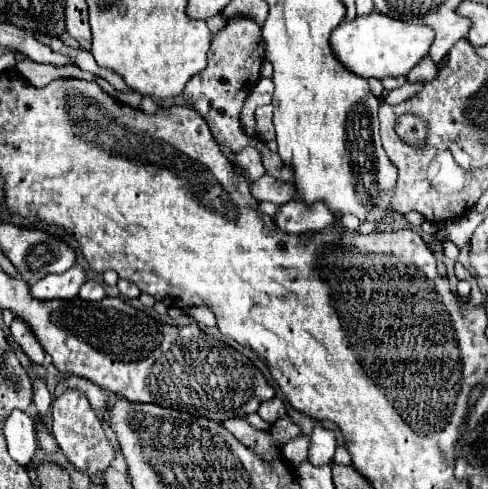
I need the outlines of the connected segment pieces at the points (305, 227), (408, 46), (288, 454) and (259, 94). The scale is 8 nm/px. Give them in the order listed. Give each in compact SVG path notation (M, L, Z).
M291 200L279 206L277 214L273 216L273 222L285 234L305 234L309 230L319 232L327 228L331 224L331 214L327 212L327 208L323 208L323 204L315 204L315 208L307 212L303 204Z
M375 14L357 16L351 22L341 22L331 32L331 50L335 58L353 74L361 78L389 78L389 76L407 76L409 70L427 56L433 40L433 32L427 26L403 24L401 20Z
M301 434L293 440L289 440L285 446L282 447L283 456L293 466L298 466L308 456L309 450L309 436Z
M261 78L259 84L255 84L255 88L251 90L249 96L241 111L241 123L245 126L247 134L255 134L255 109L265 104L271 104L271 94L273 94L273 80L271 78Z

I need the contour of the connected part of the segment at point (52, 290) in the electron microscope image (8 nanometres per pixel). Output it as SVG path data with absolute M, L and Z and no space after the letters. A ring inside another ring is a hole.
M73 266L63 274L51 274L31 286L31 296L41 302L49 300L71 300L77 296L81 284L85 282L85 272L81 266Z

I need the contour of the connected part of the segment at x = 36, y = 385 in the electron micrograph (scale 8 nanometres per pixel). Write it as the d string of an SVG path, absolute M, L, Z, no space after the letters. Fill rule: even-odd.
M35 378L35 382L33 382L33 390L35 390L33 402L35 402L35 406L37 406L37 412L39 412L41 416L45 416L47 410L49 410L49 406L51 406L51 402L53 402L53 398L51 398L47 386L45 386L39 378Z

